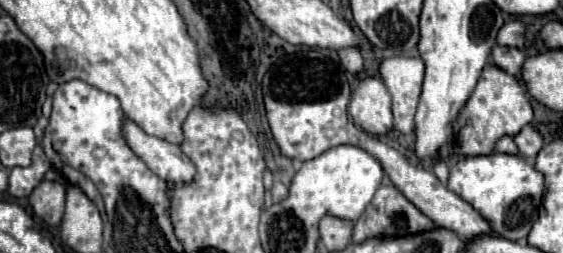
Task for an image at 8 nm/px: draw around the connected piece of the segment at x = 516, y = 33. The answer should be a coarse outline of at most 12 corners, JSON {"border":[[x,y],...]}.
{"border":[[507,21],[497,35],[497,45],[521,47],[525,25]]}

